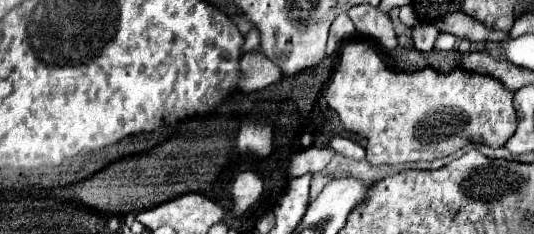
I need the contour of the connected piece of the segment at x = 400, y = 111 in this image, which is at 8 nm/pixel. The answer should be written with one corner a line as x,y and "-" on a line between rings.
350,40
344,44
339,64
333,73
333,81
325,91
325,99
339,113
347,131
359,133
367,139
365,151
371,165
433,161
455,153
469,141
489,147
503,147
515,133
517,113
513,109
513,93
493,77
471,75
463,69
439,73
429,67
415,73
389,71
377,51
369,44
366,40

